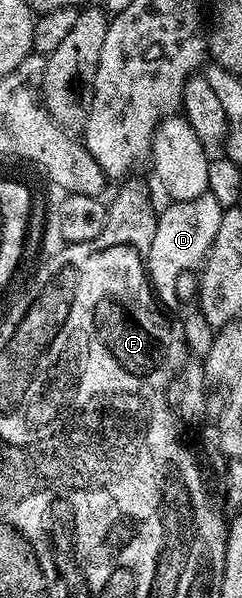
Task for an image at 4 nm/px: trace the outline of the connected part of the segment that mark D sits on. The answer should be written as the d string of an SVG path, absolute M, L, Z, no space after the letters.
M210 191L191 201L172 201L157 219L151 254L145 261L158 301L167 308L179 302L176 284L185 273L198 271L205 263L219 232L225 208Z

